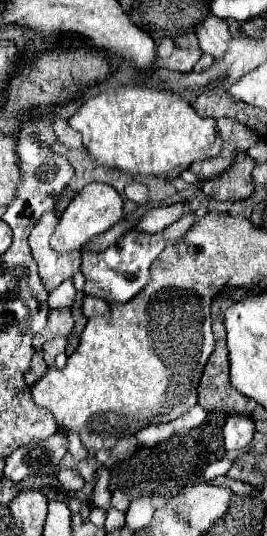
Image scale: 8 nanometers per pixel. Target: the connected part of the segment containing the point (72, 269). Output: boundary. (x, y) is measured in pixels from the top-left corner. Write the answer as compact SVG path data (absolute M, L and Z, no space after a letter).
M53 210L45 212L29 236L29 246L35 262L39 264L39 276L47 292L55 290L63 280L71 278L81 268L81 252L57 254L49 246L49 236L57 226L57 216Z

